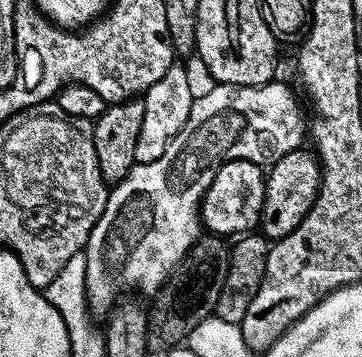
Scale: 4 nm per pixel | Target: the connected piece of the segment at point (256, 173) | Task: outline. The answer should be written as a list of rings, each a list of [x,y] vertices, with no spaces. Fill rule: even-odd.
[[[228,160],[213,169],[210,184],[202,196],[200,224],[207,233],[223,238],[246,234],[262,219],[262,202],[266,193],[263,169],[247,160]],[[234,232],[234,233],[233,233]],[[231,235],[231,236],[230,236]]]

